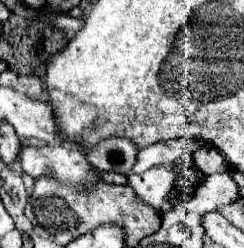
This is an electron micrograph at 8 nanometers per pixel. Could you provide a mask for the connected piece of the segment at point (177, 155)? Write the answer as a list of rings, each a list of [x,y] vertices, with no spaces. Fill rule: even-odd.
[[[184,138],[155,143],[139,151],[137,163],[130,173],[143,173],[157,165],[177,163],[175,165],[177,177],[184,177],[191,182],[190,169],[194,167],[193,153],[202,146],[202,142]]]

